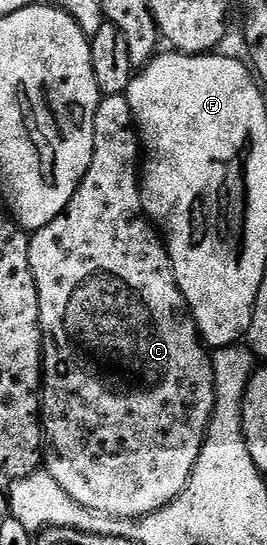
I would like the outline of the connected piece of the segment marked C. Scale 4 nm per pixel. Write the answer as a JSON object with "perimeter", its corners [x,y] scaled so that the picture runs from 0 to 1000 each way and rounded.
{"perimeter":[[[468,174],[390,176],[375,193],[363,194],[363,206],[356,207],[356,273],[341,288],[341,303],[326,310],[326,317],[311,325],[311,332],[296,339],[281,361],[266,361],[251,383],[236,383],[236,391],[221,391],[221,398],[206,398],[206,406],[191,406],[191,413],[120,426],[109,440],[109,477],[116,479],[116,501],[131,508],[131,523],[146,538],[146,582],[154,583],[154,613],[161,617],[161,716],[154,719],[161,857],[165,862],[184,866],[191,875],[206,875],[206,883],[221,883],[228,895],[251,903],[251,912],[281,912],[281,919],[296,919],[296,927],[311,927],[326,934],[356,934],[371,941],[401,941],[434,952],[532,952],[539,945],[573,945],[584,938],[607,938],[640,919],[655,919],[655,912],[670,912],[670,905],[685,905],[685,897],[708,888],[708,877],[723,866],[730,846],[745,846],[745,831],[768,815],[768,789],[783,783],[783,774],[798,763],[798,745],[805,743],[809,695],[798,690],[798,662],[787,646],[775,642],[768,631],[757,629],[753,617],[738,613],[738,598],[730,596],[723,580],[708,576],[700,552],[655,516],[655,494],[633,470],[633,455],[614,437],[596,429],[592,418],[562,407],[528,378],[521,294],[532,290],[532,284],[536,272],[521,261],[521,242],[498,222],[498,209],[491,207],[491,193],[479,180]]]}

